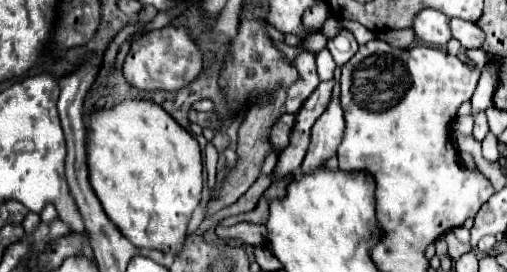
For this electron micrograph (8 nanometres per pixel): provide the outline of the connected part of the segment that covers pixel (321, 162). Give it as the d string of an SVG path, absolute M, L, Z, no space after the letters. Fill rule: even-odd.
M332 100L328 110L318 118L312 128L312 142L306 152L306 158L300 166L302 174L312 174L318 168L324 168L326 162L336 156L338 142L344 134L344 116L338 100Z

